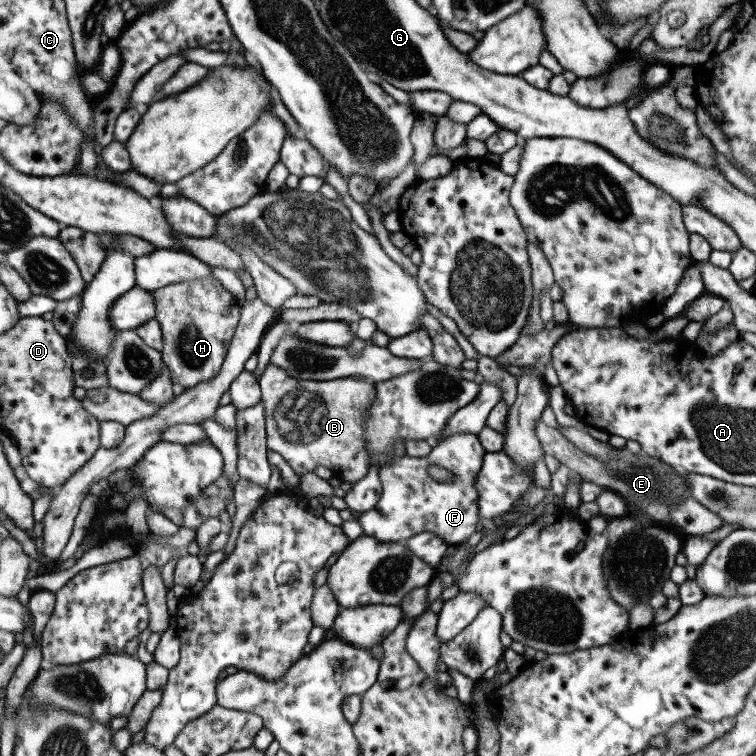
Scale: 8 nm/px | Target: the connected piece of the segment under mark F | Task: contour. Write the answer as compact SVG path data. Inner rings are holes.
M455 432L433 444L427 456L395 456L392 462L379 468L378 478L382 492L376 505L356 518L363 529L363 535L388 543L402 542L419 532L432 532L449 546L465 542L475 532L481 519L473 480L481 468L482 457L485 454L486 451L481 447L477 435ZM431 465L447 469L452 474L451 482L432 480L428 476Z

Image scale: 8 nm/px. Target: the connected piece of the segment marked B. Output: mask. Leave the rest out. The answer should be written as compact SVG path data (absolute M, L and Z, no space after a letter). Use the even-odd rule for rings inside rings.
M267 364L265 368L263 368L263 372L259 374L259 378L257 378L257 386L260 388L260 400L263 401L263 410L264 410L264 428L266 433L266 449L271 450L272 452L277 452L287 465L293 469L294 474L299 476L306 474L306 472L313 472L313 469L317 467L317 465L323 465L325 468L329 469L333 472L333 476L339 477L343 479L343 482L357 483L367 471L369 471L368 464L368 455L366 454L366 443L362 440L362 428L364 428L364 421L362 420L362 412L363 407L367 405L371 405L371 399L373 399L373 395L375 395L375 388L372 382L367 381L366 379L355 379L355 377L345 377L335 380L325 380L325 381L315 381L315 380L297 380L297 378L291 378L291 376L287 376L287 372L285 370L281 370L281 368L277 368L277 366L273 366L273 364Z

